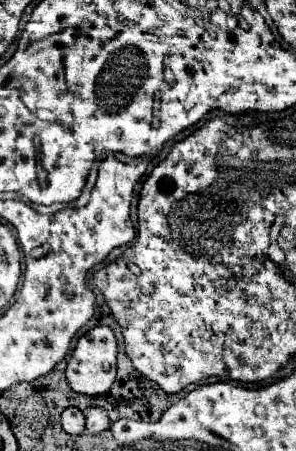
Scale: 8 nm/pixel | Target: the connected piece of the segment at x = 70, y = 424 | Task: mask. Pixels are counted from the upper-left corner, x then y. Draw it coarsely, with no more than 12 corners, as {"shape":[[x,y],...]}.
{"shape":[[69,407],[61,415],[67,433],[85,431],[85,415],[81,409]]}

